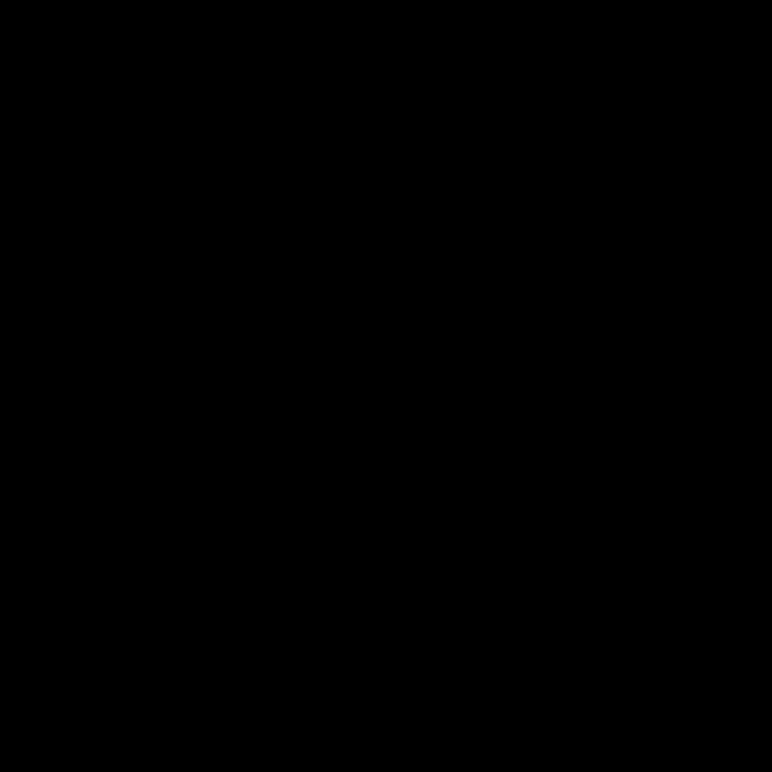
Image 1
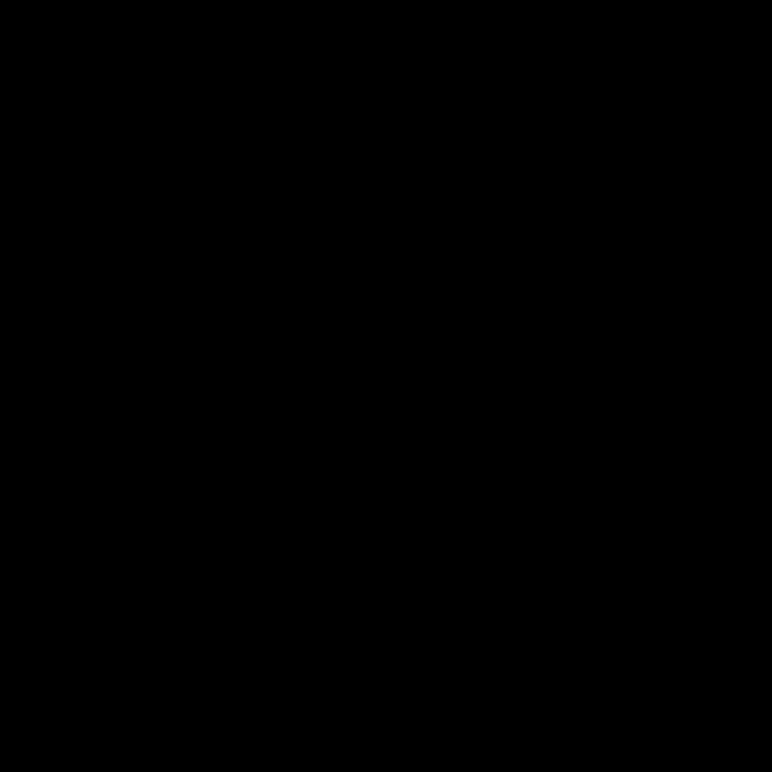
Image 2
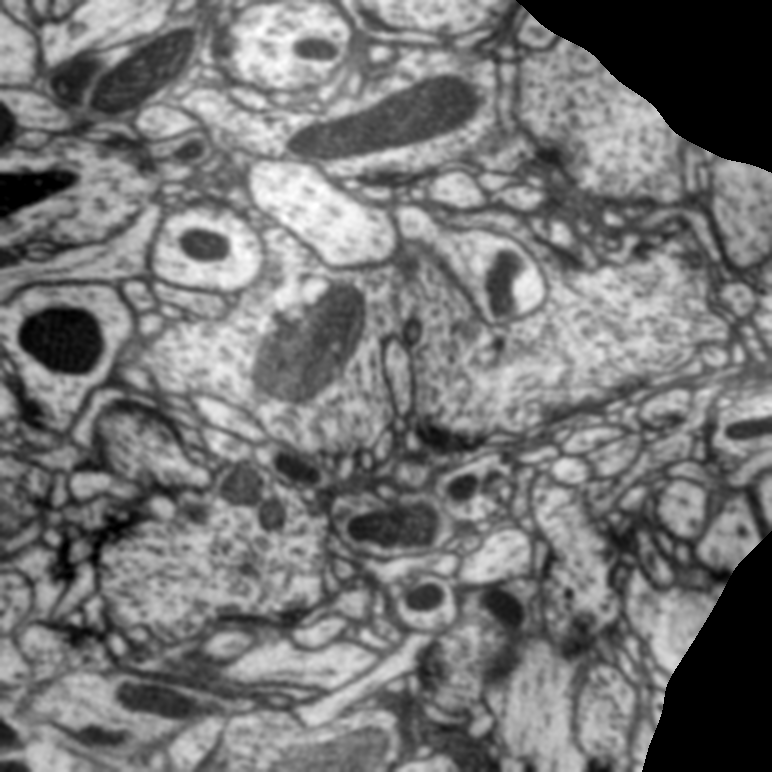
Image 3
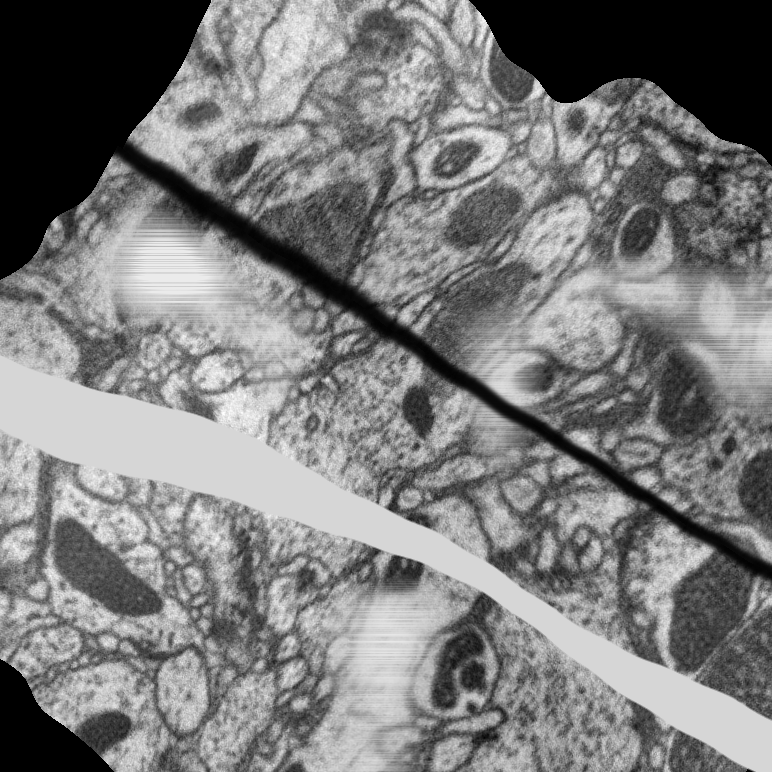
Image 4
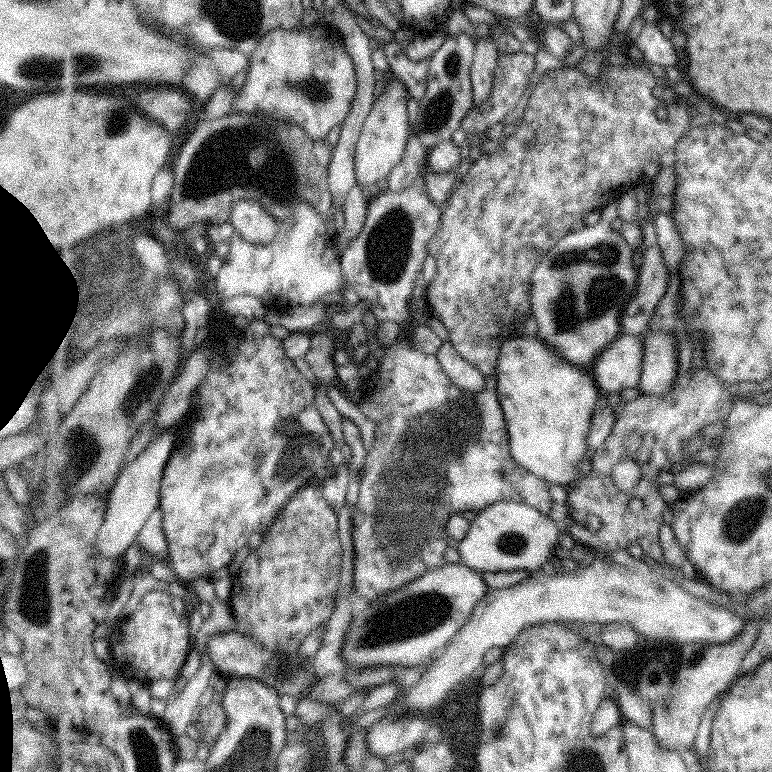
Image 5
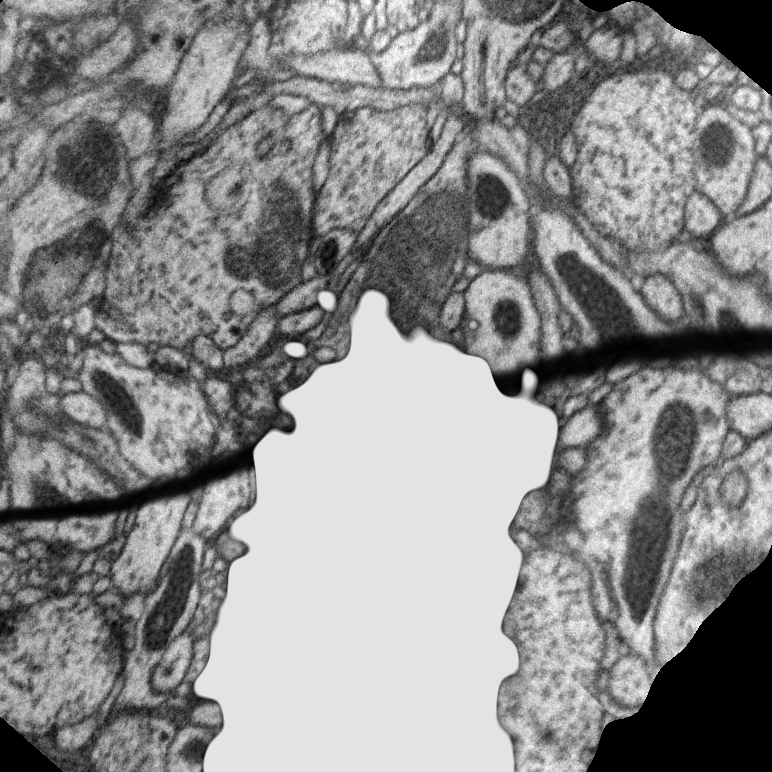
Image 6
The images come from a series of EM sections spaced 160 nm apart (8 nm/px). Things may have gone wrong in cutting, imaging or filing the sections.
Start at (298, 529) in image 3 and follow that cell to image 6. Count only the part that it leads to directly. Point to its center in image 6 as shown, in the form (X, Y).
(223, 239)

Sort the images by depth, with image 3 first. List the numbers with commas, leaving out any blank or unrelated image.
3, 5, 6, 4

